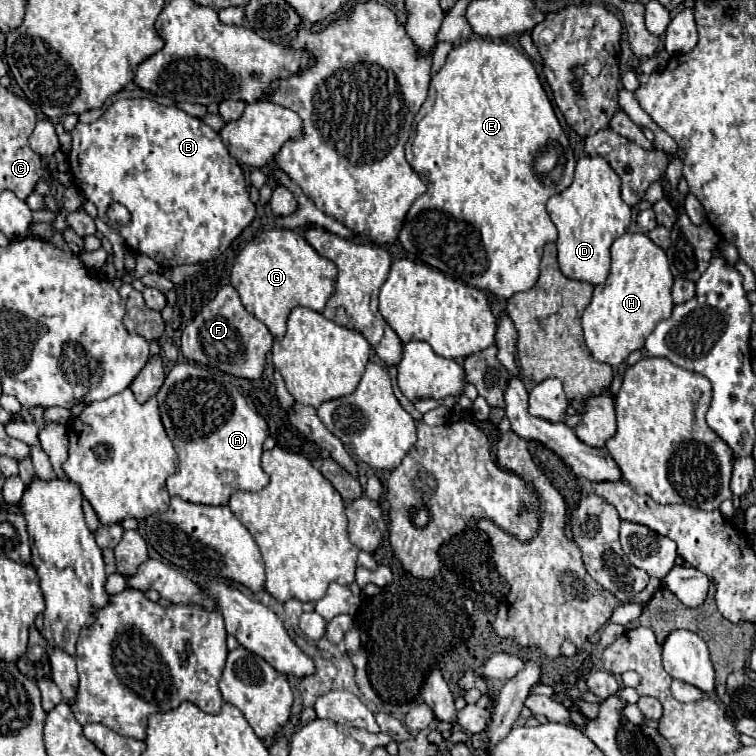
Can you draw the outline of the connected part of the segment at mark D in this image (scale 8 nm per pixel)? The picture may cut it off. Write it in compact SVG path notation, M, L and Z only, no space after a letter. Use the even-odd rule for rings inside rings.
M599 155L581 157L575 165L575 179L573 179L571 187L559 195L553 195L547 201L547 213L559 231L559 237L555 243L557 243L557 251L559 251L561 273L569 279L587 281L591 285L603 283L607 279L609 267L611 267L609 247L617 237L621 237L629 229L629 223L631 223L631 207L621 199L621 179L617 177L617 173L613 173L611 165Z

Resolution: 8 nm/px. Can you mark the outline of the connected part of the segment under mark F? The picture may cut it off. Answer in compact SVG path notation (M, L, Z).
M231 285L221 287L219 293L215 295L215 299L209 301L199 311L199 315L191 321L191 327L185 327L185 331L181 335L181 351L189 361L197 361L197 363L203 363L209 367L217 367L229 375L245 377L245 379L259 379L261 377L261 373L265 369L265 357L267 357L271 345L273 345L273 335L269 333L269 329L259 319L255 319L253 315L247 313L247 309L243 307L241 299L235 291L235 287L231 287Z

